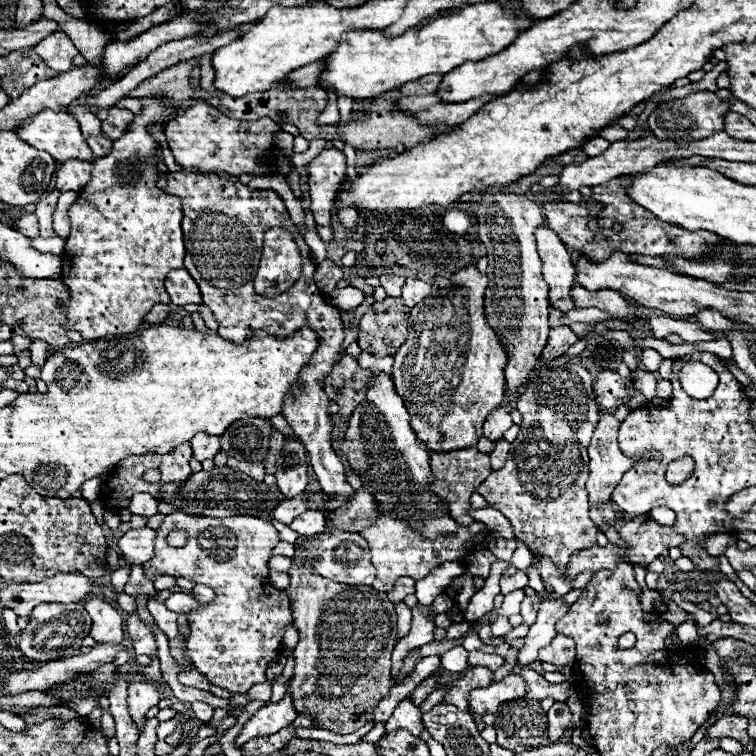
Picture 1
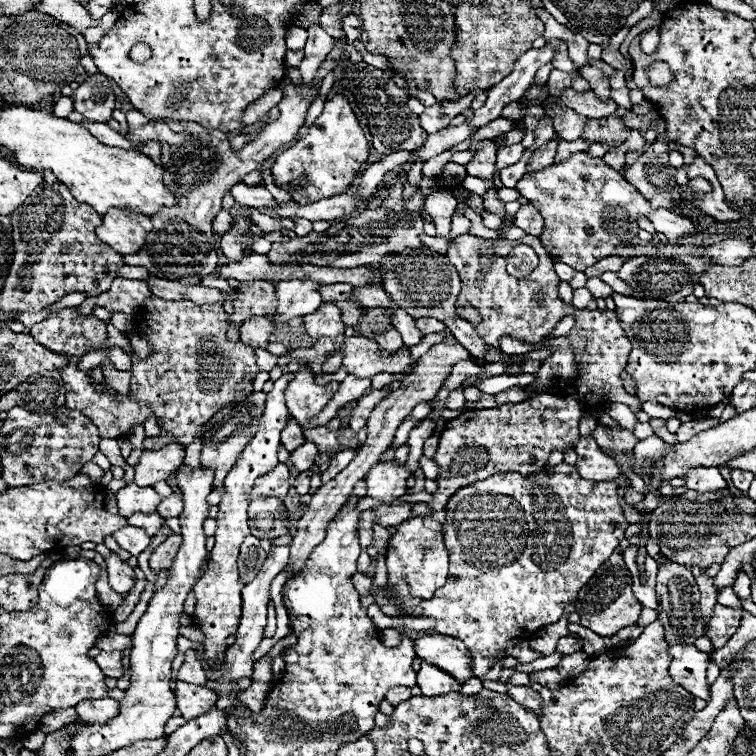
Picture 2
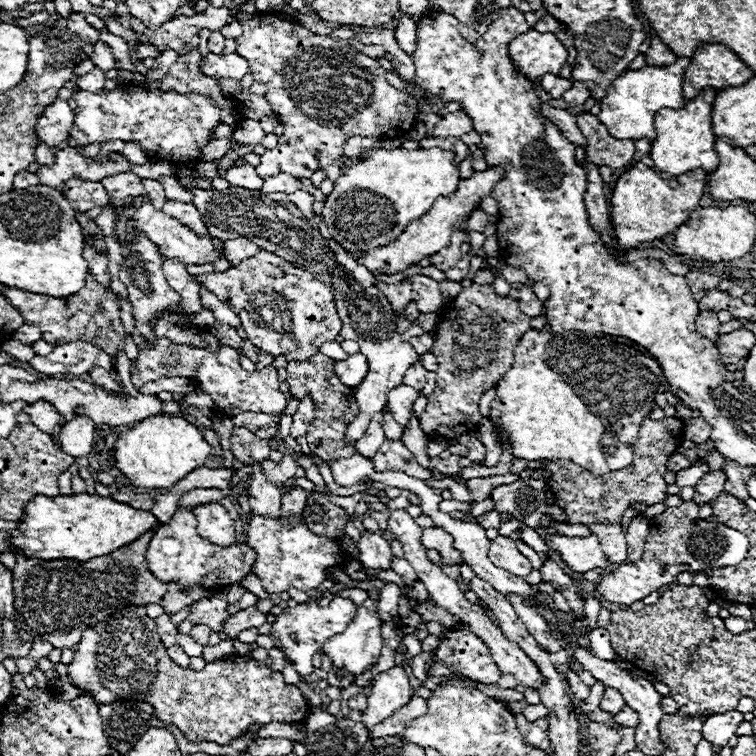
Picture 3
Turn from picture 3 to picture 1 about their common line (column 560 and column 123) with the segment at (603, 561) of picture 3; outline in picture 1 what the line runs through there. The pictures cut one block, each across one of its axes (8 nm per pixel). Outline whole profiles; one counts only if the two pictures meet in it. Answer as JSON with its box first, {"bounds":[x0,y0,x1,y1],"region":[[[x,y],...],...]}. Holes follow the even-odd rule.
{"bounds":[118,528,156,566],"region":[[[138,528],[138,530],[128,530],[118,540],[122,558],[126,560],[128,566],[144,564],[144,562],[152,560],[152,556],[154,556],[154,536],[156,536],[154,530]]]}

